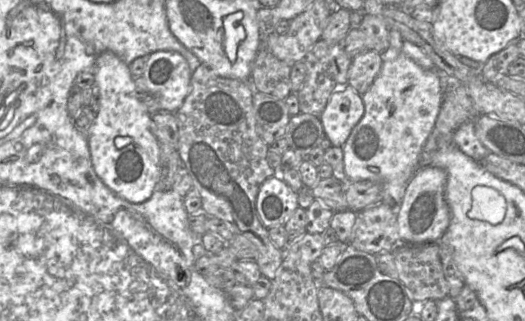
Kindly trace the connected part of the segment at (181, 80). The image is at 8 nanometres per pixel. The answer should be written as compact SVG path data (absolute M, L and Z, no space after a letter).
M171 50L149 55L143 78L150 93L157 96L161 109L175 113L190 91L192 72L186 59Z

